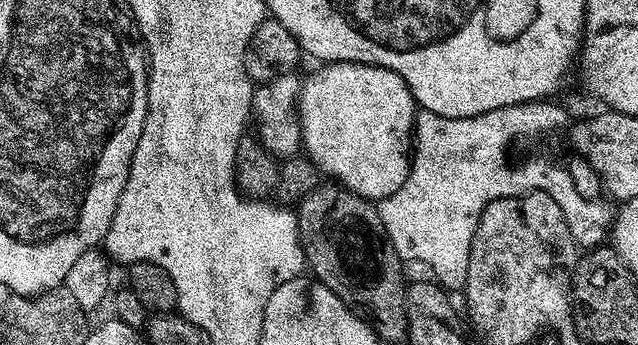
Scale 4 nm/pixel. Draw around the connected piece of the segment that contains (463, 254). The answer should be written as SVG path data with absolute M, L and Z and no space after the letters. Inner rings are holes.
M557 100L540 102L524 102L511 104L507 108L491 108L491 112L483 112L479 116L466 118L448 118L439 116L430 110L418 109L415 114L413 140L411 143L411 161L409 171L391 196L380 199L377 214L381 218L383 228L387 232L390 244L401 257L402 263L422 262L430 266L437 275L436 281L446 291L464 287L467 280L467 264L471 256L471 240L475 236L475 228L481 219L483 208L500 198L514 198L538 190L547 192L555 204L563 211L563 220L567 220L567 228L571 228L571 236L578 247L596 248L610 237L615 217L614 207L600 197L587 199L579 193L566 167L560 162L552 162L549 158L525 158L522 162L509 162L509 149L513 142L520 138L541 138L552 130L561 129L569 114L557 103Z

